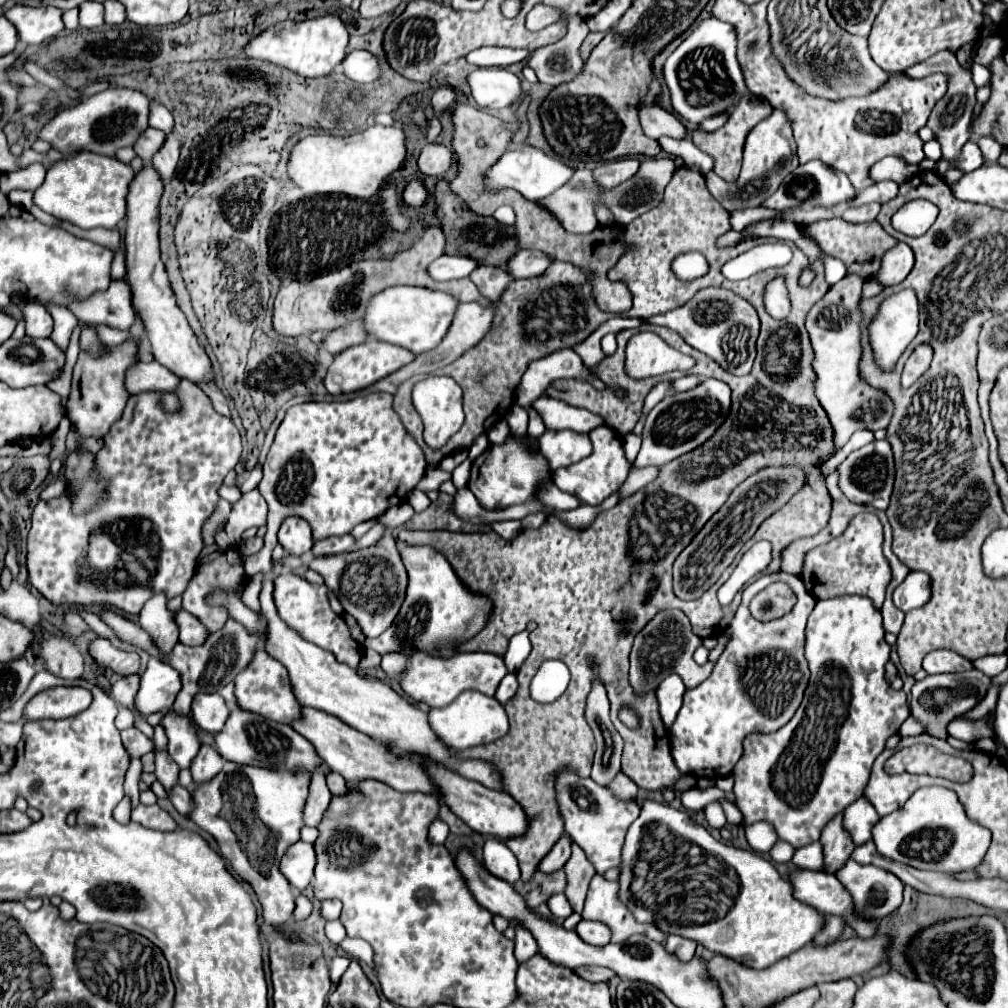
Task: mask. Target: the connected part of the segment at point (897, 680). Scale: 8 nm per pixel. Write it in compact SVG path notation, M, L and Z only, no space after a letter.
M889 661L885 669L887 669L887 671L885 671L887 683L889 683L893 689L901 689L901 687L903 687L903 681L901 681L901 677L899 677L899 673L897 673L897 669L895 669L895 665Z

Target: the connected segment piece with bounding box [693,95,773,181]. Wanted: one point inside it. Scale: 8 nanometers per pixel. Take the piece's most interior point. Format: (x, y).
(726, 144)

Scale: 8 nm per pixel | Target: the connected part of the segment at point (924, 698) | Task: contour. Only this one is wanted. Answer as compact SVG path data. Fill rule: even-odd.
M977 669L961 671L961 673L943 673L943 675L927 675L923 681L917 681L911 687L911 715L927 725L929 735L947 737L947 723L959 717L961 713L973 709L989 689L991 679Z

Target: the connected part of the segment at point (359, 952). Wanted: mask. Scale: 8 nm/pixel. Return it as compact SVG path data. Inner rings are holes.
M345 937L339 947L349 955L349 957L355 957L355 959L361 959L365 963L369 963L373 967L373 949L369 947L369 943L361 941L361 939L349 939Z

